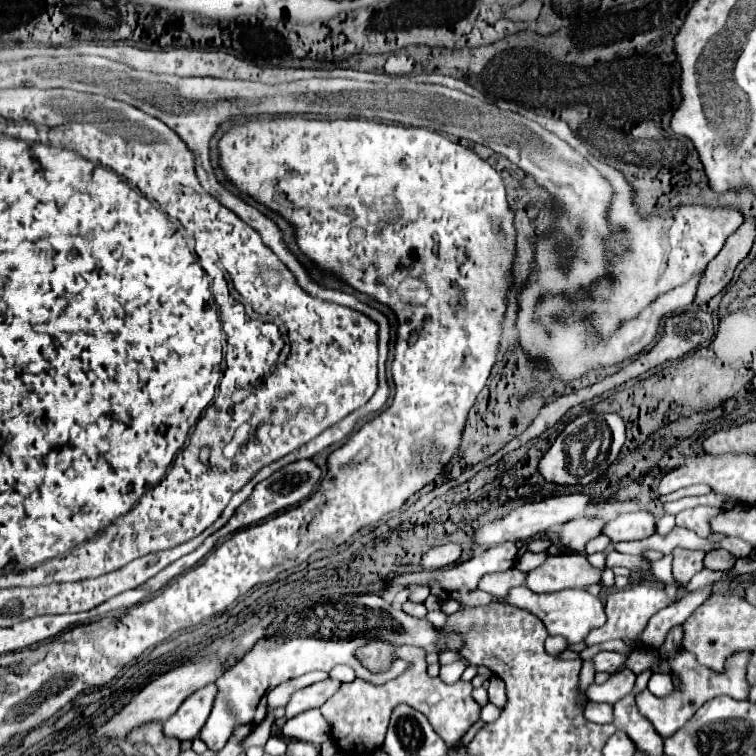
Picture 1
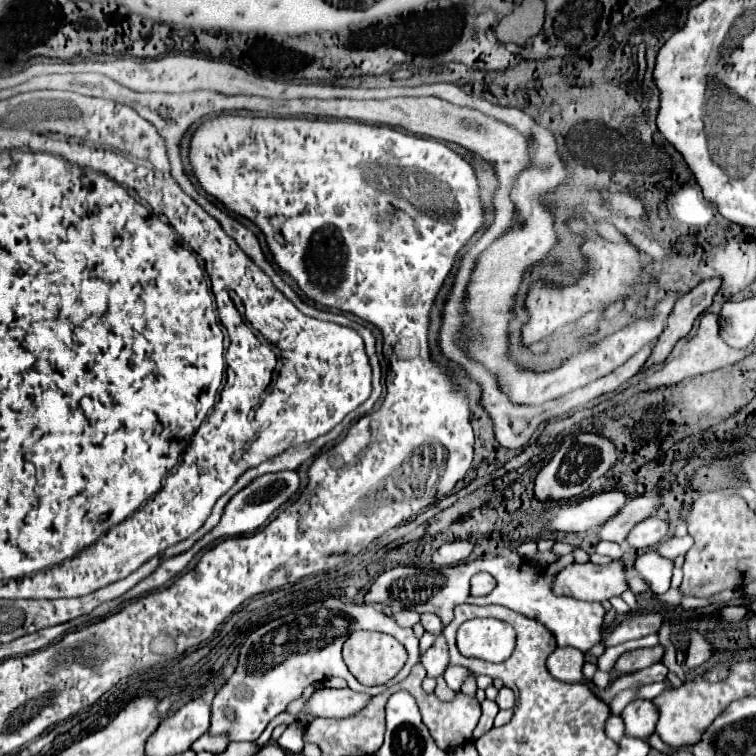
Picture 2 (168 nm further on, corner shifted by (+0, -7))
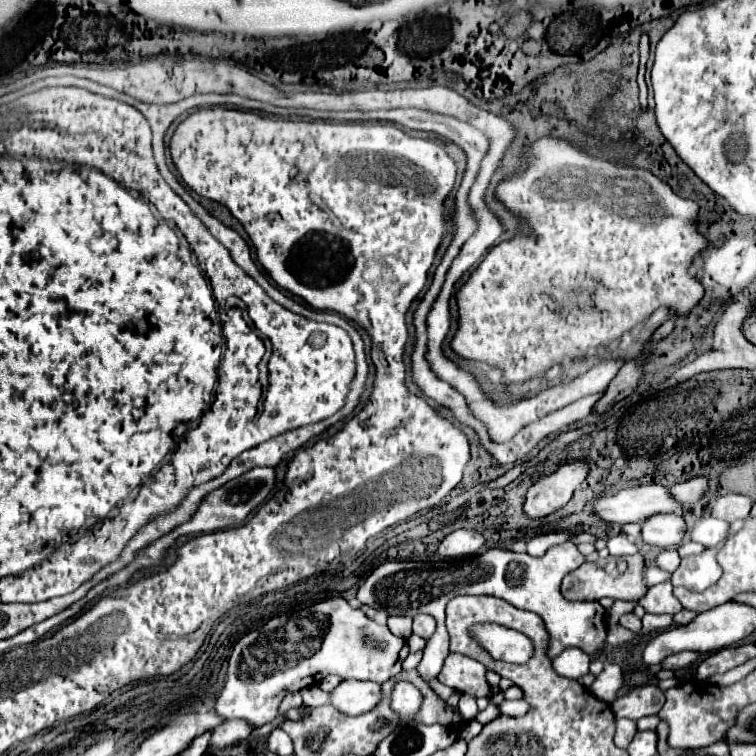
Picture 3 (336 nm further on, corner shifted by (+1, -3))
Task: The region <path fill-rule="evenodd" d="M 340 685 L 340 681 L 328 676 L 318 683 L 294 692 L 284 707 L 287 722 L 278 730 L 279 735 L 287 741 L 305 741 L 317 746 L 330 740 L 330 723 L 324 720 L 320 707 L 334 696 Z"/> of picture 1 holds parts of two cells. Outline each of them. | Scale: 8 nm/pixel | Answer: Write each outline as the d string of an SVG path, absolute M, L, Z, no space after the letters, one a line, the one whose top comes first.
M328 676L305 689L299 689L289 697L289 703L284 707L285 716L292 719L304 711L320 709L340 689L340 685L342 685L340 681Z
M320 709L304 711L292 719L287 719L278 733L287 741L305 741L317 746L332 738L330 723L324 720Z

